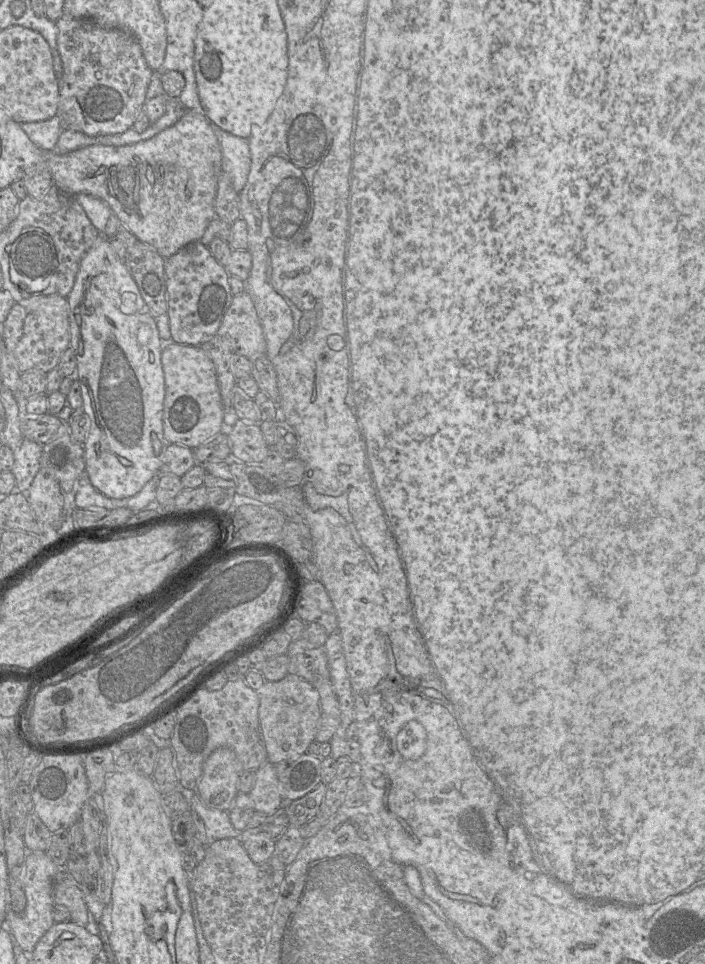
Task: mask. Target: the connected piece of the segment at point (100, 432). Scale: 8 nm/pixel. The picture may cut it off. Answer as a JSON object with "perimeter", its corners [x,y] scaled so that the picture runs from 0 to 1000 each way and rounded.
{"perimeter":[[[142,244],[128,260],[118,267],[112,281],[108,286],[105,297],[95,307],[98,315],[98,337],[99,337],[99,358],[108,369],[109,394],[115,401],[116,422],[115,424],[128,435],[128,444],[123,454],[118,461],[121,490],[129,502],[148,515],[157,518],[177,518],[191,515],[201,506],[220,494],[227,492],[227,484],[231,469],[237,463],[237,457],[231,448],[231,426],[234,413],[234,394],[228,376],[228,367],[237,354],[231,354],[226,349],[226,343],[220,329],[214,326],[206,315],[196,297],[189,289],[177,272],[167,268],[156,255],[153,248]]]}

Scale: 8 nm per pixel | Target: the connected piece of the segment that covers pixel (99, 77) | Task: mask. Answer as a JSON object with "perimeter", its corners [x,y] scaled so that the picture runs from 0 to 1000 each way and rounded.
{"perimeter":[[[89,13],[79,23],[81,48],[89,66],[85,82],[82,119],[91,133],[104,133],[125,141],[167,139],[189,133],[204,114],[209,92],[217,79],[196,43],[180,32],[169,29],[148,29],[132,22],[102,19]]]}

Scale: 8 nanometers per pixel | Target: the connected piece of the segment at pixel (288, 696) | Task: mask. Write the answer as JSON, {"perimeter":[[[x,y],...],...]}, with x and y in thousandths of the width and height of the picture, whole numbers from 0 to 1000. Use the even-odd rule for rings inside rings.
{"perimeter":[[[409,698],[396,706],[376,706],[365,718],[369,757],[379,789],[394,793],[434,782],[438,773],[448,769],[455,744],[455,729],[450,716],[427,702]]]}

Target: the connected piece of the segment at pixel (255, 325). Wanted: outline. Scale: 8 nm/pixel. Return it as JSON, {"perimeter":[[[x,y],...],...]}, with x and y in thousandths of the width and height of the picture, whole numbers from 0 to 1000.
{"perimeter":[[[350,302],[330,307],[308,348],[321,353],[329,366],[362,372],[379,368],[379,354],[360,313]]]}

